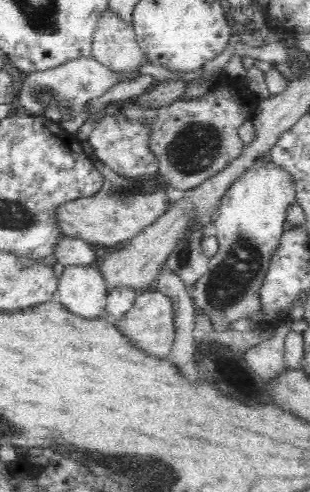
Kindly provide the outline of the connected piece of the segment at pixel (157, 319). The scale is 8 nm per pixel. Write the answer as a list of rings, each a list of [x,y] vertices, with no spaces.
[[[154,289],[137,295],[134,307],[125,312],[124,316],[114,323],[134,345],[139,346],[152,356],[158,356],[158,358],[166,358],[176,340],[174,301]]]

